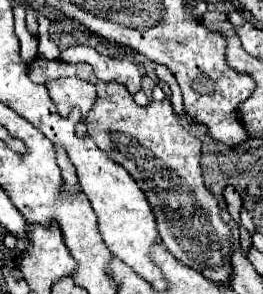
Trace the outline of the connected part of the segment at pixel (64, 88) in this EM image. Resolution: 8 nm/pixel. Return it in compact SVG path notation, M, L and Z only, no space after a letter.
M60 77L60 79L52 79L46 83L50 97L54 99L54 103L58 107L78 107L82 113L80 123L76 125L76 135L84 135L88 137L88 129L86 129L86 115L88 111L94 107L96 103L96 87L94 83L88 83L84 79L78 77Z

